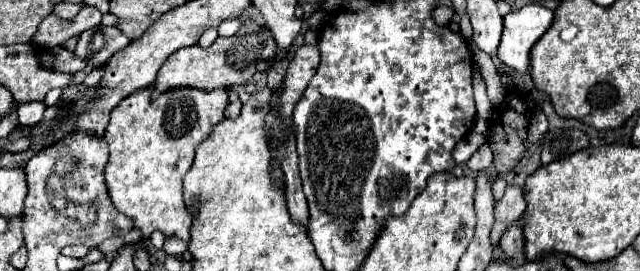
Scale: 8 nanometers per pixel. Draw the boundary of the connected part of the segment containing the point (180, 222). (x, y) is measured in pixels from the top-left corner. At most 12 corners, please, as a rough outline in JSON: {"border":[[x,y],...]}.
{"border":[[227,89],[125,97],[105,181],[143,237],[191,239],[183,177]]}

